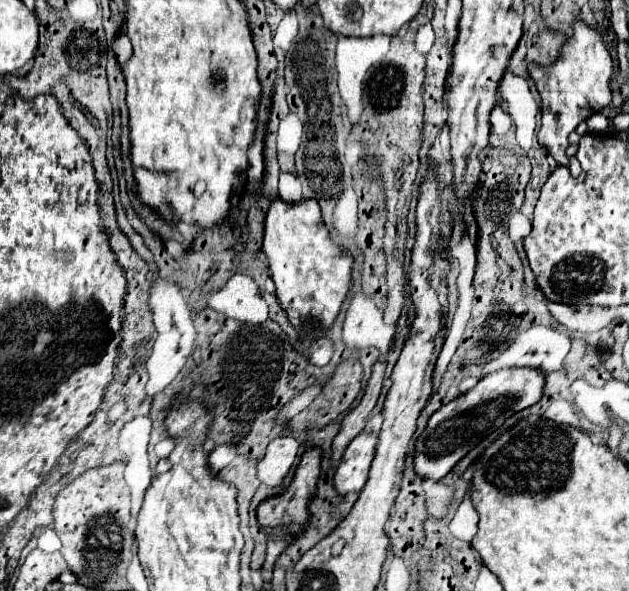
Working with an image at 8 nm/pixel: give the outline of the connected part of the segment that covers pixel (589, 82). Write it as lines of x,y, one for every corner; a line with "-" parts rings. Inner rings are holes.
577,17
573,21
573,33
567,37
557,59
549,65
529,63
529,75
541,95
543,121
539,129
539,143
553,155
557,163
569,165
567,135
575,131
581,121
611,103
609,81
613,75
613,61
601,39
601,33

